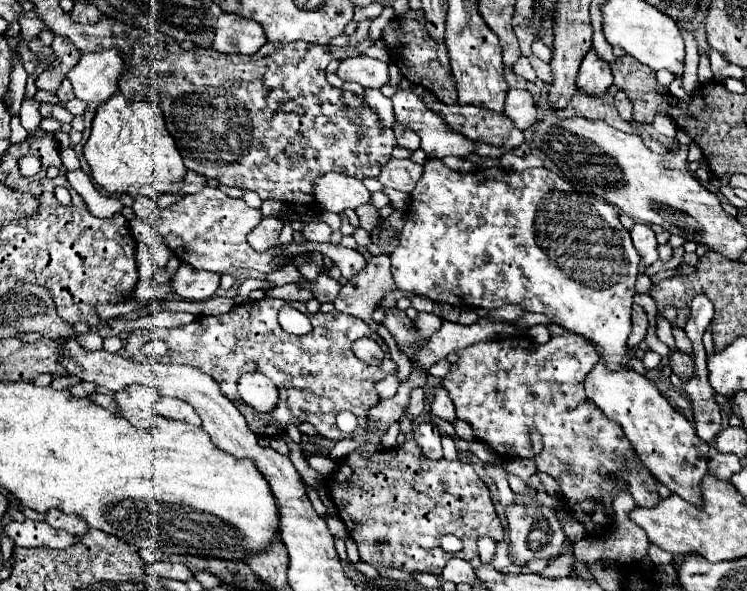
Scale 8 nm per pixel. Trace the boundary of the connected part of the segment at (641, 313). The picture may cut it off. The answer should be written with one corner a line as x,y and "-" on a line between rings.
633,304
633,332
629,336
629,346
631,348
637,348
645,340
647,328
649,328
649,320
647,320
645,310
641,306

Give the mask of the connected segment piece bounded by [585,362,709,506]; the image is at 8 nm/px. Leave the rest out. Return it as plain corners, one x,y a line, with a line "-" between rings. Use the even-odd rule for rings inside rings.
599,362
585,378
585,392
607,418
613,418
623,428
641,462
663,486
693,506
703,502
701,480
707,474
709,444
695,434
693,424
665,400
649,378
635,370
611,372

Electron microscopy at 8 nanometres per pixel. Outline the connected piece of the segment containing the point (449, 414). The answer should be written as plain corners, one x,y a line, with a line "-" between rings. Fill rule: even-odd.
435,386
435,400
431,404
431,412
435,416
439,416
441,420
447,420
447,422
453,422
455,420
455,406
451,402
451,398
447,396
447,392
439,386

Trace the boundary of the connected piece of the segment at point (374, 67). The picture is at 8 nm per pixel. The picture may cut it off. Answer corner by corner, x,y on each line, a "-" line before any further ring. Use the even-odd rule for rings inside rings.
355,56
347,58
339,64
337,76
347,82
357,82
363,88
381,88
389,80
389,66
385,62
379,62
375,58
365,58
365,56

